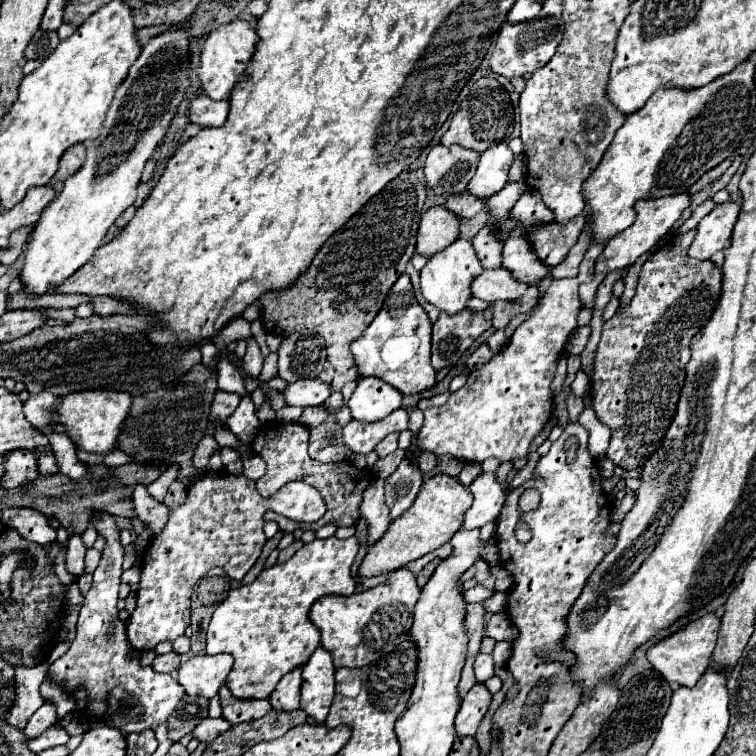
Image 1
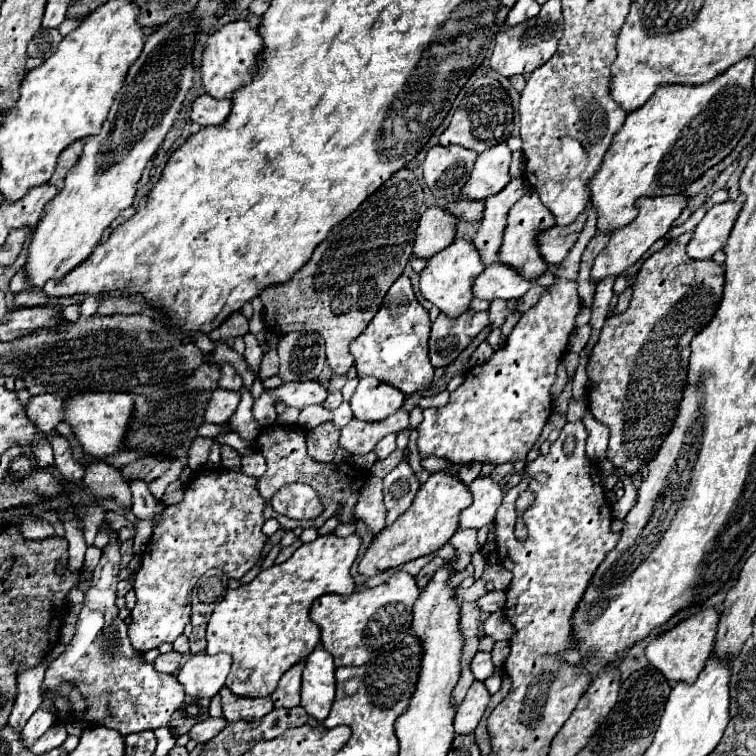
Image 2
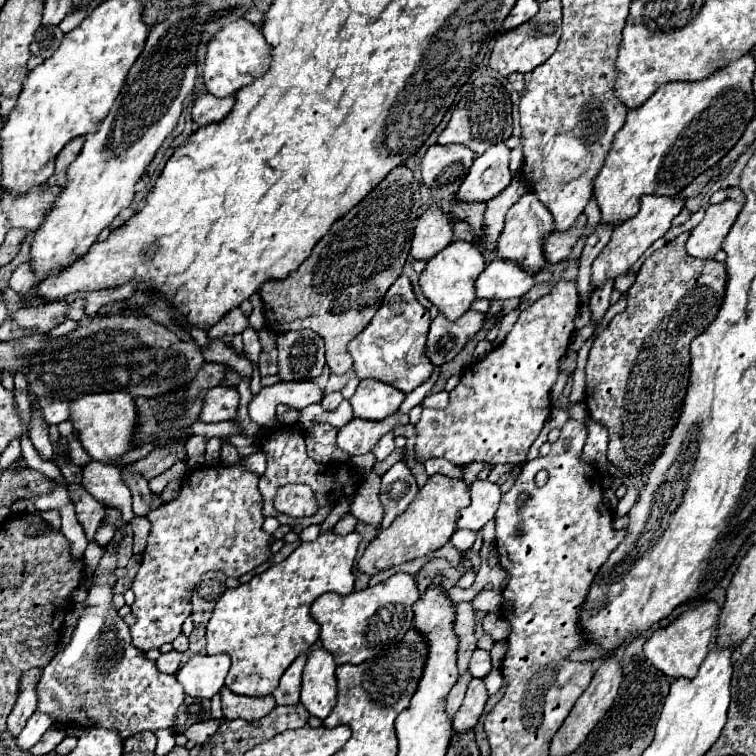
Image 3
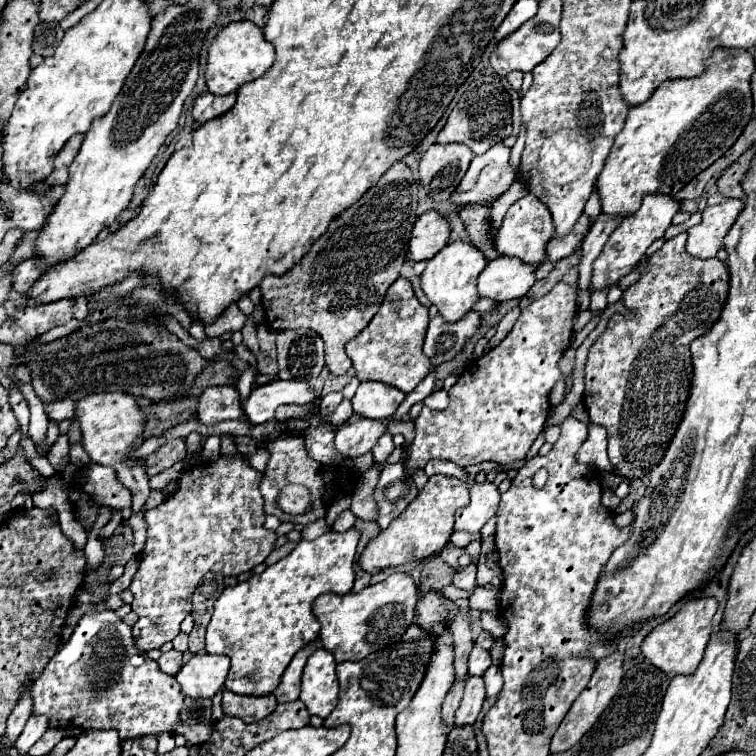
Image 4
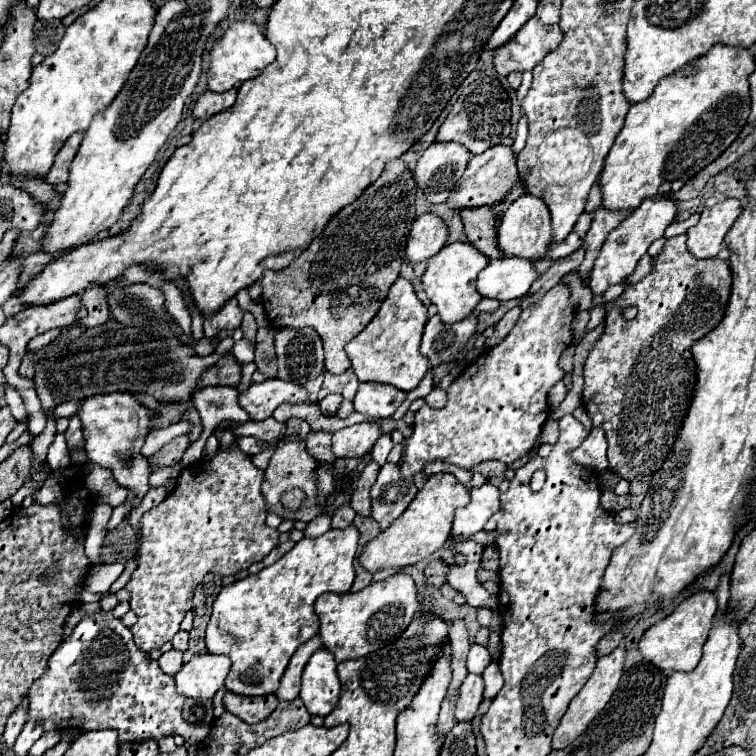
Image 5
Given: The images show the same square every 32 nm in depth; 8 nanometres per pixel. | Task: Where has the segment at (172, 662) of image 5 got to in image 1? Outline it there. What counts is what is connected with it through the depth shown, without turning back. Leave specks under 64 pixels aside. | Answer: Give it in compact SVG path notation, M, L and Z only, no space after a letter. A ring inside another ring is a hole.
M168 652L168 654L162 654L162 656L156 656L154 662L152 662L152 668L156 672L164 672L164 674L170 674L174 670L180 668L180 656L176 652Z

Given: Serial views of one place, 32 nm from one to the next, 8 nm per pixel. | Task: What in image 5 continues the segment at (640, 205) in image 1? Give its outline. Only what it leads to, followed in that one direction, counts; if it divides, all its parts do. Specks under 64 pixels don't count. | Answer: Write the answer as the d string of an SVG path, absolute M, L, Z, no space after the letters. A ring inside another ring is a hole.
M652 196L646 198L640 208L636 208L630 216L626 216L618 228L614 228L604 242L604 248L600 250L594 268L592 268L592 278L590 278L590 290L594 294L604 294L610 286L622 284L628 274L634 272L638 260L646 254L648 246L664 236L664 230L672 224L676 216L676 202L668 196Z

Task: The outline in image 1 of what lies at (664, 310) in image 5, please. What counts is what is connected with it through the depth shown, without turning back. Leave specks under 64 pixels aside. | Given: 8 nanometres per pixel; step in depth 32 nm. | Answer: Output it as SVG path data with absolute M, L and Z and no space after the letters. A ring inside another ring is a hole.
M696 230L678 234L664 248L654 252L642 266L636 294L630 304L626 308L618 308L616 314L602 328L590 394L598 420L612 430L612 440L606 456L624 470L636 470L660 446L660 440L676 412L676 404L680 398L678 394L684 384L686 364L690 360L690 340L710 320L712 310L716 308L720 298L722 268L712 264L710 260L694 260L686 254L694 236Z

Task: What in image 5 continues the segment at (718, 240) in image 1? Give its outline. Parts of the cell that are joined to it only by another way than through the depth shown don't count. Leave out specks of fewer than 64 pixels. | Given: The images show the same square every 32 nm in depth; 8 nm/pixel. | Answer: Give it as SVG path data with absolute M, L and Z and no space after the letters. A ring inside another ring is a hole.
M726 198L712 208L704 208L700 222L688 228L688 252L696 258L714 258L724 248L724 236L742 212L742 202Z

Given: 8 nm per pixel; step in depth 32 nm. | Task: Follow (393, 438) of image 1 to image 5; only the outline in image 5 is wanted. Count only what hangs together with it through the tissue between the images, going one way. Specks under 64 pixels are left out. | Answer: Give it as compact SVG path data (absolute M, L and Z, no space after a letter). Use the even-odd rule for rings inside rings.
M382 434L378 438L378 442L374 444L374 448L372 448L372 460L378 462L380 466L384 466L386 464L386 458L388 458L388 454L392 450L392 446L394 446L394 442L392 442L390 434Z

